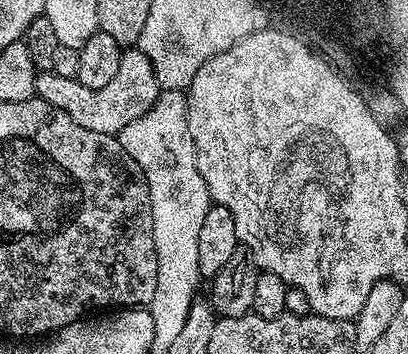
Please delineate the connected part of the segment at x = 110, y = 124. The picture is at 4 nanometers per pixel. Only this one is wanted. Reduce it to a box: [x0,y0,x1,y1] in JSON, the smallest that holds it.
[34,49,160,136]

